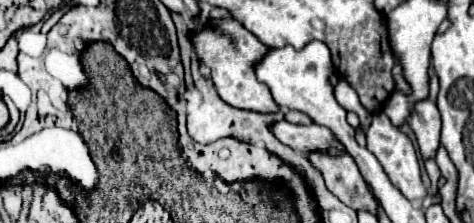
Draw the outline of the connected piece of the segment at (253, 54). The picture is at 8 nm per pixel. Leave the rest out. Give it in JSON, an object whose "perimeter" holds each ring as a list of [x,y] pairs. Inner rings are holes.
{"perimeter":[[[208,18],[208,20],[216,20],[220,28],[204,28],[204,24],[200,24],[200,28],[196,32],[190,32],[188,38],[192,42],[198,60],[210,68],[210,78],[220,98],[230,106],[242,110],[256,110],[264,114],[276,112],[278,106],[272,100],[268,86],[256,80],[256,60],[260,60],[260,56],[268,52],[268,46],[260,44],[260,40],[256,40],[256,36],[252,36],[252,32],[248,32],[234,18]]]}

